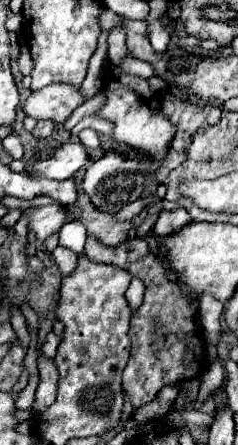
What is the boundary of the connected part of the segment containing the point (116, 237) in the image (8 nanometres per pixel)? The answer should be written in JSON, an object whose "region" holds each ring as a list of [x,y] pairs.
{"region":[[[87,167],[81,168],[75,173],[73,179],[75,179],[75,187],[79,191],[79,199],[77,203],[83,207],[83,215],[81,215],[81,221],[83,225],[87,227],[87,233],[97,237],[101,243],[105,245],[111,245],[111,247],[117,247],[119,243],[123,243],[127,239],[127,233],[129,229],[133,227],[131,221],[119,221],[115,219],[113,213],[105,213],[105,211],[99,211],[87,197],[87,193],[83,191],[81,183],[83,183],[83,177],[85,175]]]}

